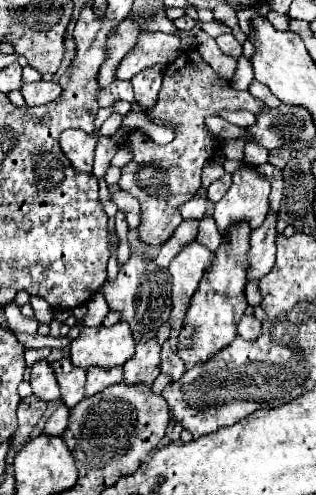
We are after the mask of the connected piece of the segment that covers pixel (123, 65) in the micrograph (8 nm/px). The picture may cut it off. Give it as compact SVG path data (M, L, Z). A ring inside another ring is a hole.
M141 33L135 47L123 57L117 67L117 79L129 81L135 73L153 67L173 63L181 53L179 37L165 33Z

